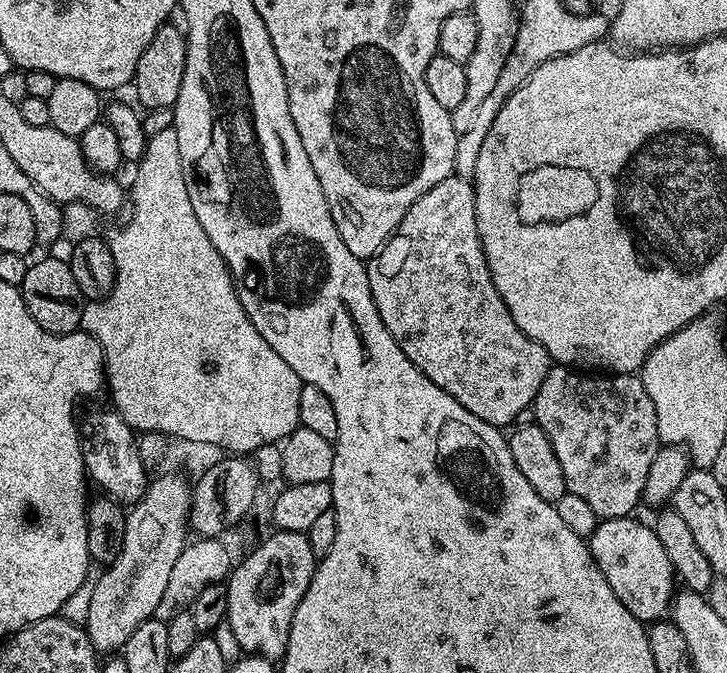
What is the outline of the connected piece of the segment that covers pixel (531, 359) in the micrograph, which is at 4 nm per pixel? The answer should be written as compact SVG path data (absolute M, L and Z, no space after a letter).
M453 174L426 190L426 194L410 206L395 234L367 261L366 267L374 306L386 330L390 330L394 342L398 342L402 354L406 354L434 386L462 402L474 418L482 418L482 422L490 422L501 430L515 425L521 419L519 416L531 409L554 361L541 344L518 330L514 318L510 318L510 310L506 310L506 302L502 302L502 294L498 294L490 278L478 234L476 190L471 179Z

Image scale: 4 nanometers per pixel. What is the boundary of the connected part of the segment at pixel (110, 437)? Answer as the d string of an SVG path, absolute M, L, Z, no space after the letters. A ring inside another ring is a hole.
M105 406L96 408L79 417L78 431L82 437L80 449L84 459L84 471L87 479L100 487L103 495L124 506L133 506L146 494L150 483L149 469L145 468L139 446L137 433L126 423L115 408Z

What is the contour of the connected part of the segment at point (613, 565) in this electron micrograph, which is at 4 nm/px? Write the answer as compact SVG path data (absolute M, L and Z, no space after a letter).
M619 516L613 520L601 519L596 525L594 534L587 537L588 548L592 551L594 562L598 570L610 582L610 590L618 594L618 602L634 614L642 622L655 622L665 619L669 615L672 606L672 597L678 588L676 571L670 566L670 558L666 558L666 550L662 550L662 542L658 542L658 534L655 527L643 524L632 516Z

